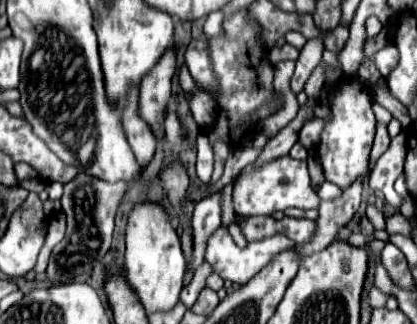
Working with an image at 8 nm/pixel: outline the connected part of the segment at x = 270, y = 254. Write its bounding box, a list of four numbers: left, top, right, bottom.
[205,227,295,285]

